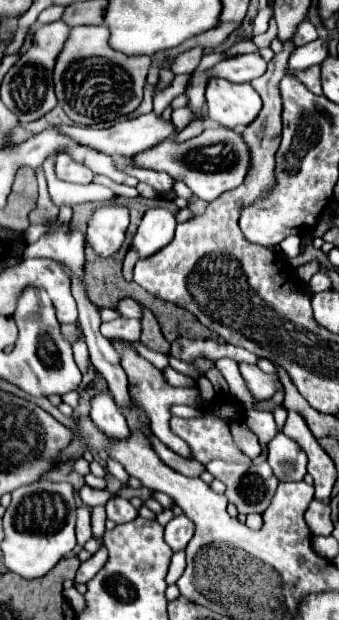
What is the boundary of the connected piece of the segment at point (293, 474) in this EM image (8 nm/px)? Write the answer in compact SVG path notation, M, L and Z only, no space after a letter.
M277 433L269 443L267 463L279 481L301 481L307 473L307 453L283 433Z

